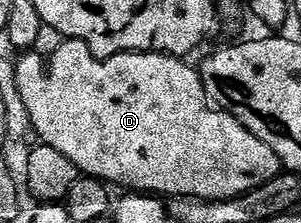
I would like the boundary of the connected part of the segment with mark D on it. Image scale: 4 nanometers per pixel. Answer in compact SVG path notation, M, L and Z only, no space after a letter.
M67 39L56 53L52 53L45 59L35 53L26 53L21 60L17 60L16 81L19 83L20 96L28 109L28 117L31 118L33 134L39 135L41 142L47 147L56 149L56 153L64 153L68 161L78 166L83 176L92 179L101 179L107 184L123 183L126 189L134 193L153 193L158 197L173 197L175 195L187 195L188 197L200 197L201 199L235 199L237 195L248 193L268 181L272 181L283 170L282 162L256 137L243 123L230 112L222 110L217 105L212 105L208 93L202 84L202 76L186 64L187 60L173 55L159 55L156 51L140 51L124 55L114 55L111 59L98 59L91 52L87 43L79 39Z

